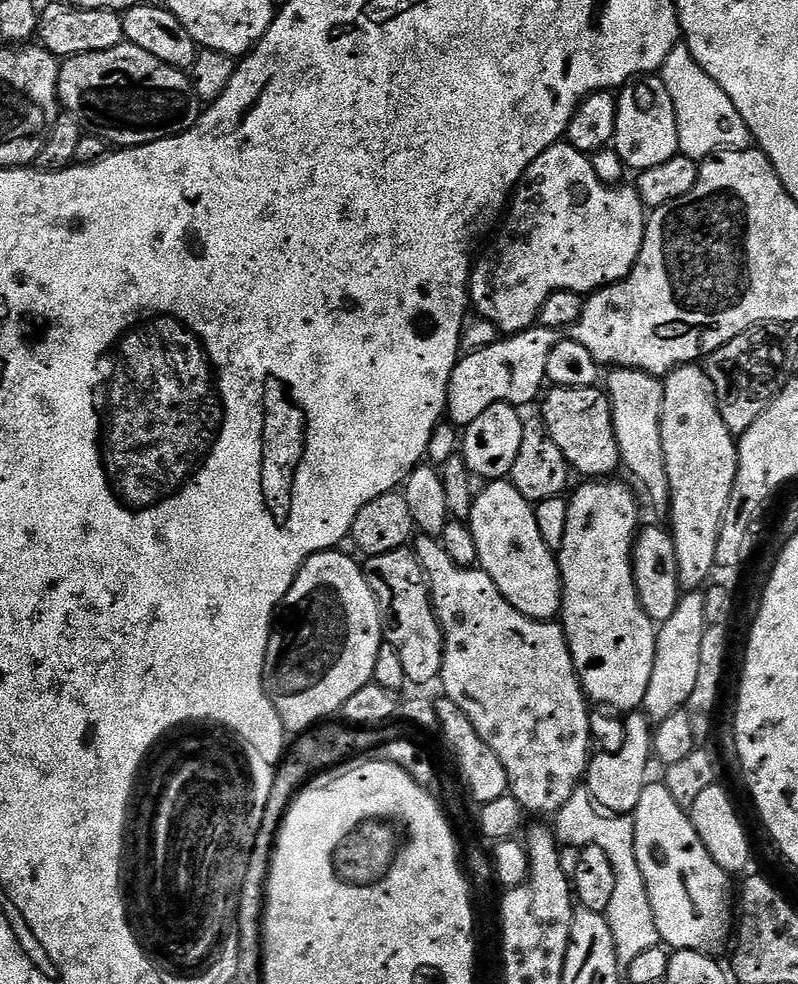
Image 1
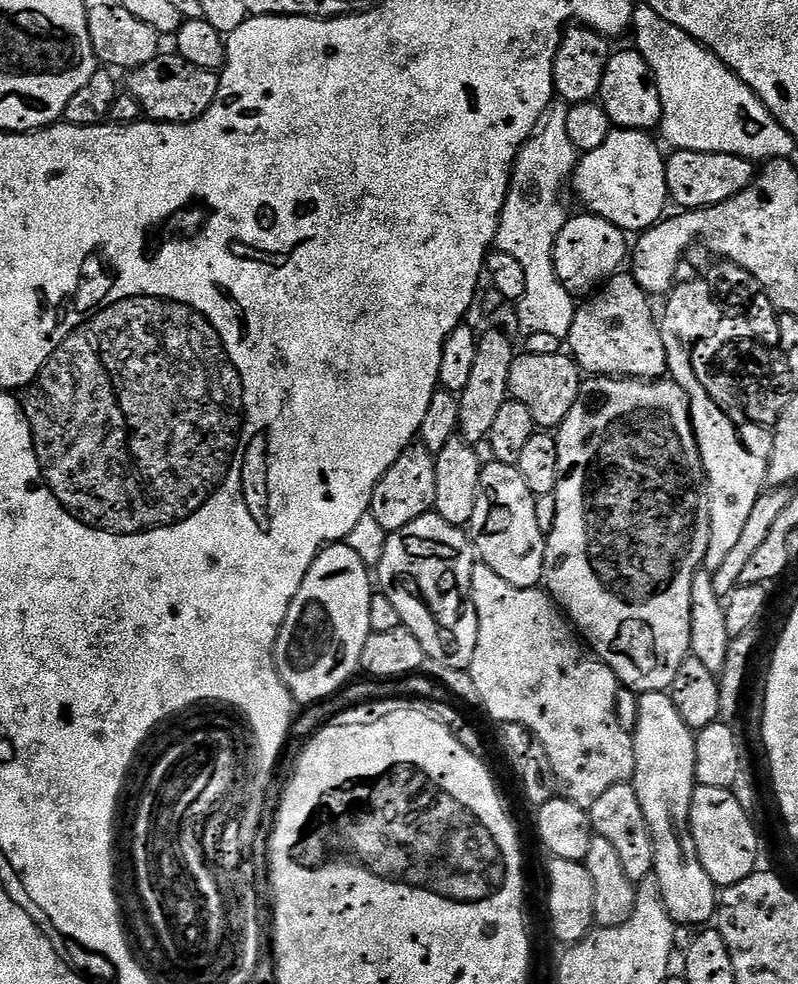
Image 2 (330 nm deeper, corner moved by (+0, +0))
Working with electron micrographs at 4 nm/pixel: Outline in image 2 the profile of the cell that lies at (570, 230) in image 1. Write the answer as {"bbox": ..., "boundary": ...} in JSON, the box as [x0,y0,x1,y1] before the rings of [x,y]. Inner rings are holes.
{"bbox":[570,127,670,234],"boundary":[[[613,127],[611,134],[606,138],[606,142],[602,142],[602,146],[598,146],[598,150],[590,150],[589,152],[583,153],[583,155],[577,159],[576,170],[572,173],[570,181],[571,187],[576,187],[576,196],[585,204],[584,208],[587,209],[589,213],[595,216],[601,216],[606,222],[610,222],[614,226],[620,228],[625,234],[632,234],[632,232],[636,232],[635,234],[643,234],[647,232],[649,228],[652,228],[660,223],[661,220],[665,219],[666,212],[664,212],[664,207],[669,207],[670,204],[668,187],[666,186],[666,156],[665,153],[660,153],[659,146],[651,140],[652,138],[653,137],[647,132]]]}

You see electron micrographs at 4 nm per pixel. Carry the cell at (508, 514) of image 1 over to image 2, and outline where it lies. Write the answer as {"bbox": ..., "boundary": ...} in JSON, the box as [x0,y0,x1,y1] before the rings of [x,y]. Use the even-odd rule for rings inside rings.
{"bbox":[470,464,546,587],"boundary":[[[514,464],[486,465],[480,469],[478,506],[470,535],[476,555],[494,574],[506,578],[510,586],[537,587],[544,579],[544,546],[546,534],[538,530],[538,517],[534,514],[536,497],[530,486],[522,482],[522,474]]]}

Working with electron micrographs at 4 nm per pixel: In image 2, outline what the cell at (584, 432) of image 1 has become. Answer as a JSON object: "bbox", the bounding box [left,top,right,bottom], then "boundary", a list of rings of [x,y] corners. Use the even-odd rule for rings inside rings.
{"bbox":[508,354,582,430],"boundary":[[[527,354],[517,355],[513,359],[510,366],[510,382],[508,383],[509,397],[518,402],[522,402],[522,406],[526,406],[526,410],[530,410],[530,414],[534,418],[537,429],[540,430],[556,430],[564,423],[564,419],[570,414],[570,410],[574,410],[576,399],[580,396],[580,386],[582,383],[582,371],[576,361],[568,354]]]}

